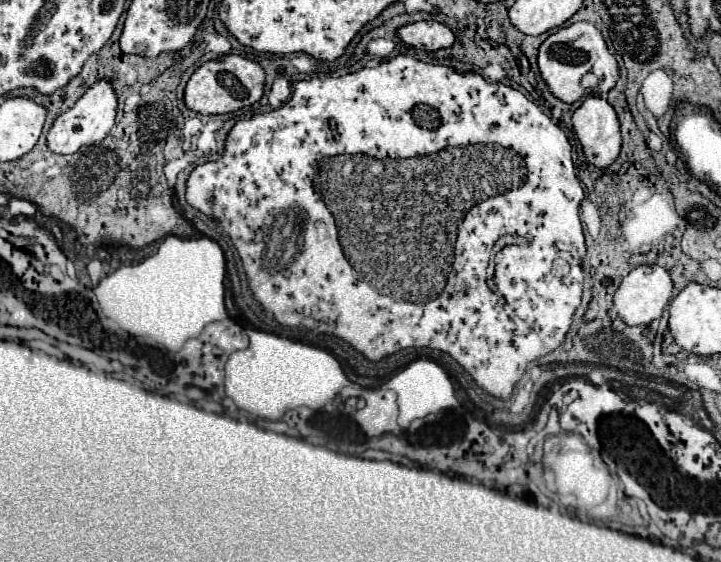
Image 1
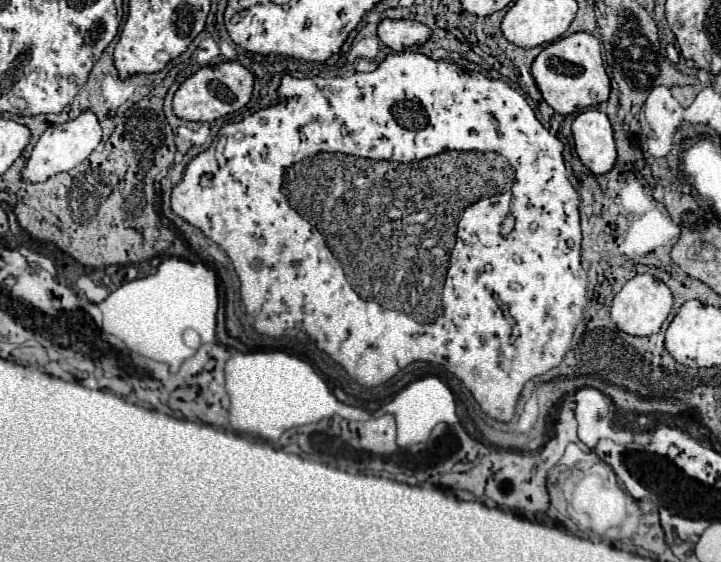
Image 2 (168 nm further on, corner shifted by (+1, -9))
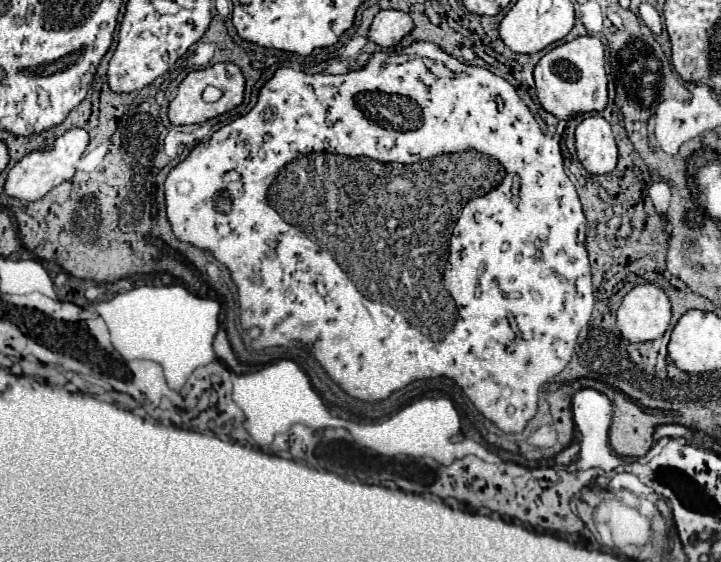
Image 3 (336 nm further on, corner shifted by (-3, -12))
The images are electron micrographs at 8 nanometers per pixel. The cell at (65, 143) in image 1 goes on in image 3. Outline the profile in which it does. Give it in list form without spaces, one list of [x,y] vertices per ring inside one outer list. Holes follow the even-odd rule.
[[[72,128],[58,136],[48,150],[36,150],[26,154],[8,174],[6,180],[6,194],[20,198],[20,200],[40,200],[46,192],[50,192],[54,186],[70,180],[76,172],[76,164],[82,158],[86,146],[90,142],[90,134],[84,128]]]

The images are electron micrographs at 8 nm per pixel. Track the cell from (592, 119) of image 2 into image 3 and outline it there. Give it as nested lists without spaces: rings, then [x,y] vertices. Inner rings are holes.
[[[600,114],[584,118],[576,126],[576,152],[582,166],[592,174],[608,174],[616,168],[618,148],[610,122]]]

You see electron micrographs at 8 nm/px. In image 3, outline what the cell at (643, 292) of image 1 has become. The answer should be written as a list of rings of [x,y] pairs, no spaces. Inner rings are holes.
[[[648,282],[634,286],[618,308],[618,328],[632,342],[662,338],[670,318],[672,310],[666,292]]]

